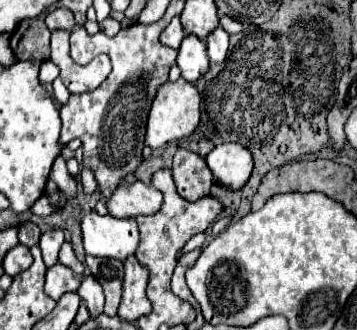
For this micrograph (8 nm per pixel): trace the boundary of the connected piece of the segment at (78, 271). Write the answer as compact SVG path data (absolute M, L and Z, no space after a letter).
M63 243L63 247L61 247L61 251L59 251L59 263L63 263L63 265L67 265L77 277L81 277L83 275L83 263L75 257L75 253L73 253L73 247L71 247L71 243Z

